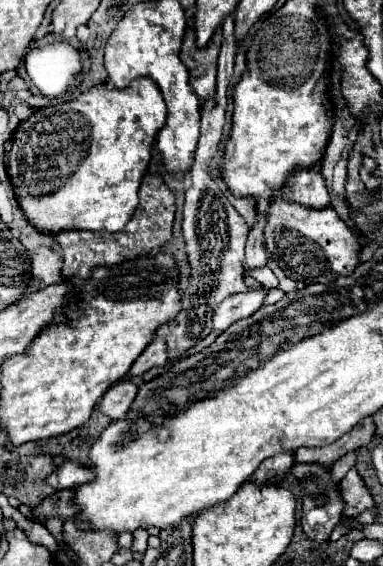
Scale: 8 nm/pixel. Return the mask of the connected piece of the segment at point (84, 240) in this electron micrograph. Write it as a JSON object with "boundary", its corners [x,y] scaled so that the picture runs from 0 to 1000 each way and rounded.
{"boundary":[[[381,311],[366,332],[366,360],[339,385],[339,392],[324,399],[313,410],[230,410],[230,406],[167,406],[146,417],[157,438],[162,438],[162,456],[167,456],[167,473],[162,488],[204,488],[204,491],[230,491],[251,470],[298,470],[324,459],[345,459],[360,452],[376,452],[413,435],[433,431],[449,420],[449,396],[454,396],[454,378],[460,378],[460,357],[454,343],[444,332],[428,325],[428,318],[413,311]]]}

